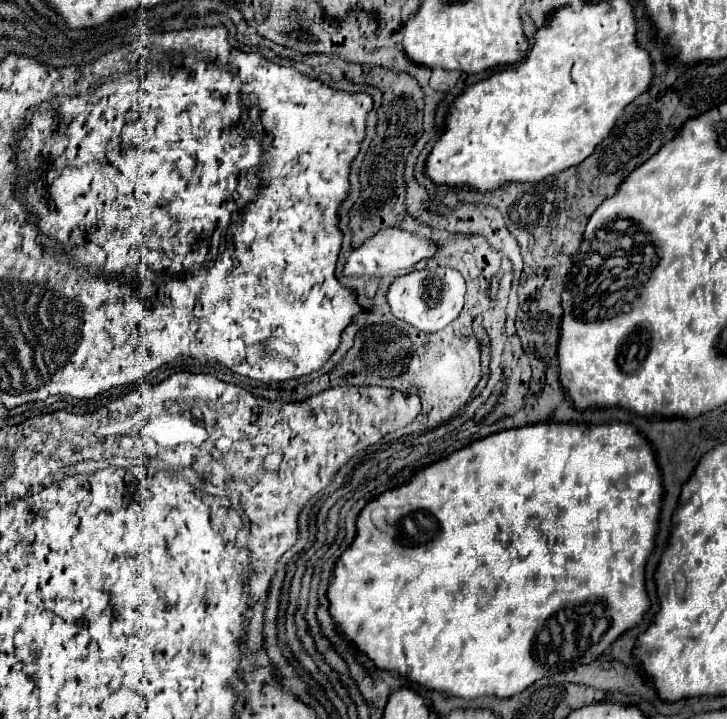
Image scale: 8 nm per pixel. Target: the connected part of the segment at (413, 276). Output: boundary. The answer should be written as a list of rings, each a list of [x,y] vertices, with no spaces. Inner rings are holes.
[[[445,267],[419,269],[401,275],[391,283],[387,291],[387,305],[397,319],[413,325],[419,331],[435,333],[445,325],[449,325],[461,313],[463,295],[465,295],[465,281],[459,271]]]

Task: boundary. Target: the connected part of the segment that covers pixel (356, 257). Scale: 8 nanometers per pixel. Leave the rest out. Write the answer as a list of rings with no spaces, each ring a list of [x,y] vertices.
[[[387,227],[387,229],[381,229],[379,233],[375,233],[371,239],[367,239],[359,249],[355,249],[345,267],[343,267],[343,275],[347,277],[375,277],[375,279],[381,279],[389,273],[395,273],[399,269],[409,269],[413,267],[415,263],[431,257],[435,253],[435,245],[431,241],[423,241],[419,237],[415,237],[413,233],[409,231],[403,231],[403,229],[397,229],[397,227]]]

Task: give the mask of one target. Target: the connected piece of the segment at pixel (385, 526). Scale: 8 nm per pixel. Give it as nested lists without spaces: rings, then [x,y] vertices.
[[[617,421],[603,425],[525,425],[477,439],[437,463],[421,469],[409,483],[381,493],[361,509],[357,517],[357,535],[335,561],[335,569],[327,587],[329,613],[339,633],[363,655],[367,655],[379,669],[395,671],[427,689],[443,691],[463,699],[485,695],[511,697],[527,689],[527,685],[535,683],[537,679],[591,663],[605,649],[609,649],[623,631],[635,627],[643,619],[643,613],[649,609],[649,597],[645,591],[645,563],[655,547],[663,487],[653,449],[633,425]]]

